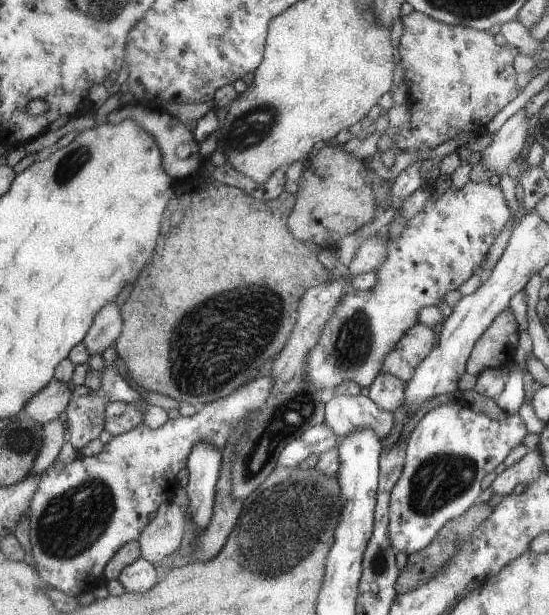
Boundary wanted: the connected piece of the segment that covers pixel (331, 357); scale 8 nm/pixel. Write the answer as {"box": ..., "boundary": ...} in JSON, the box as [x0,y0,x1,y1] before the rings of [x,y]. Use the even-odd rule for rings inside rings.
{"box":[304,181,509,389],"boundary":[[[468,181],[462,188],[457,191],[453,188],[446,190],[446,192],[439,198],[435,198],[434,190],[432,189],[432,196],[427,200],[427,205],[412,218],[406,220],[405,227],[401,232],[401,236],[397,239],[387,239],[387,252],[388,256],[386,260],[375,270],[377,276],[377,283],[370,290],[365,291],[353,291],[349,294],[345,294],[337,304],[335,304],[333,315],[327,320],[319,339],[315,346],[310,351],[310,354],[306,359],[306,368],[304,376],[309,380],[316,388],[319,389],[333,389],[336,385],[339,385],[343,381],[352,381],[360,388],[369,387],[374,383],[375,376],[378,375],[379,368],[382,366],[383,356],[398,343],[399,338],[415,325],[415,318],[417,318],[417,310],[421,306],[433,305],[433,302],[440,302],[441,296],[447,292],[447,290],[456,290],[459,284],[463,284],[479,265],[479,262],[483,260],[483,256],[487,254],[487,250],[491,248],[491,242],[493,238],[499,234],[499,230],[503,228],[505,220],[509,216],[509,210],[507,210],[507,204],[503,200],[503,194],[499,192],[498,186],[491,186],[487,181],[481,181],[479,183],[473,183]]]}

